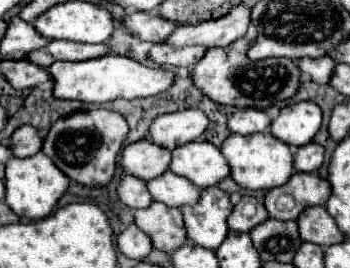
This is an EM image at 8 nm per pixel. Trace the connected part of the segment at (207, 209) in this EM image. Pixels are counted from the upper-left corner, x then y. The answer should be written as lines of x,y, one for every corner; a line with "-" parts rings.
218,187
202,189
202,201
182,209
188,241
206,249
218,249
228,235
228,215
232,213
230,195

